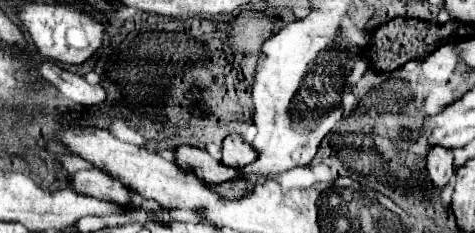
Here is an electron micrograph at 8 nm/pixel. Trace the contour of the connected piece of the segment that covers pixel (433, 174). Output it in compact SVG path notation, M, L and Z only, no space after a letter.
M430 148L426 168L430 180L434 182L434 190L442 190L454 174L454 154L448 148Z

